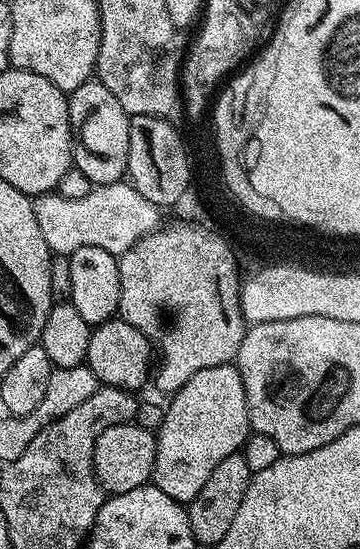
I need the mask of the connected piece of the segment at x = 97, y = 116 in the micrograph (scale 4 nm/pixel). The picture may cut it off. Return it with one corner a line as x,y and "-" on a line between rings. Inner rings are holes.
91,77
80,89
69,92
68,117
74,150
73,170
84,173
91,185
103,187
109,183
121,183
128,165
128,137
131,115
124,105
108,93
103,83

